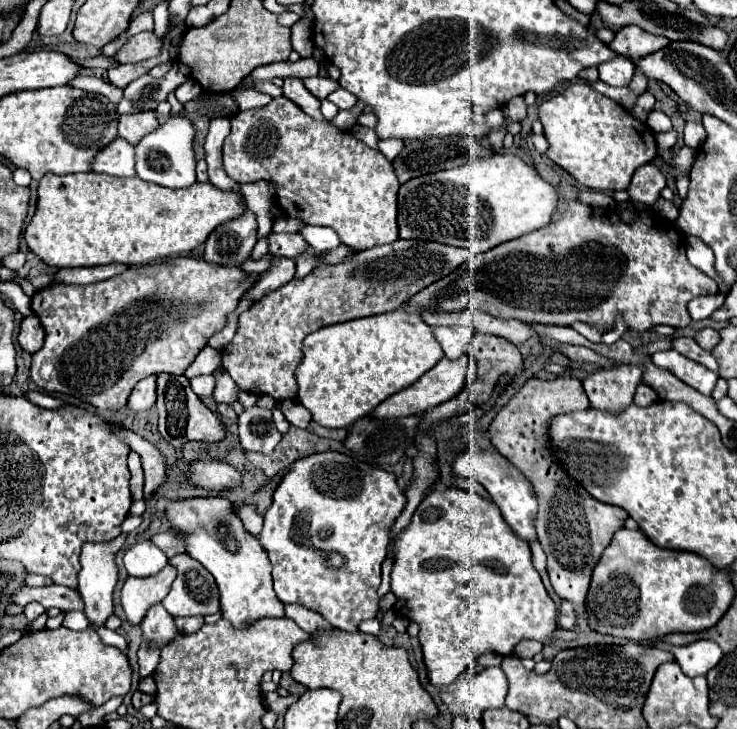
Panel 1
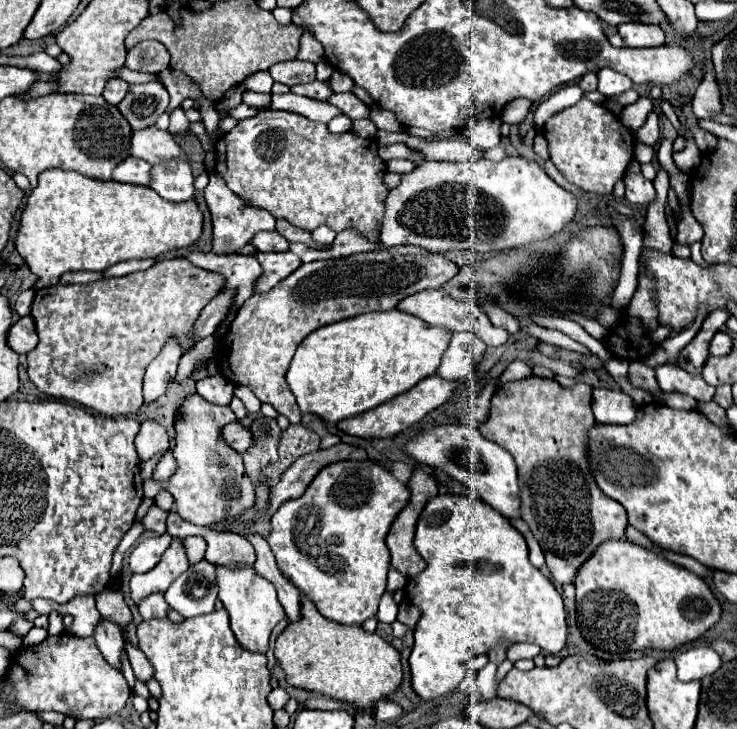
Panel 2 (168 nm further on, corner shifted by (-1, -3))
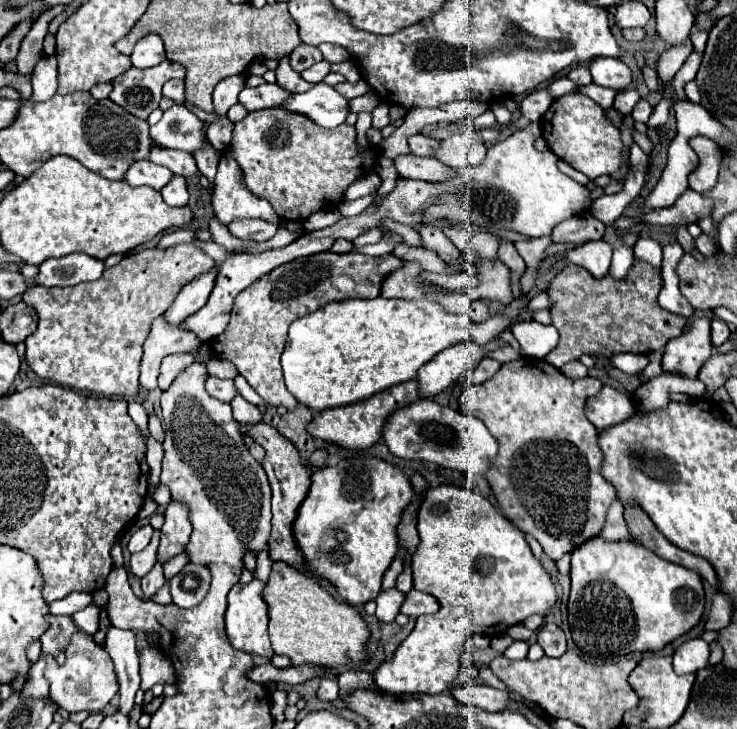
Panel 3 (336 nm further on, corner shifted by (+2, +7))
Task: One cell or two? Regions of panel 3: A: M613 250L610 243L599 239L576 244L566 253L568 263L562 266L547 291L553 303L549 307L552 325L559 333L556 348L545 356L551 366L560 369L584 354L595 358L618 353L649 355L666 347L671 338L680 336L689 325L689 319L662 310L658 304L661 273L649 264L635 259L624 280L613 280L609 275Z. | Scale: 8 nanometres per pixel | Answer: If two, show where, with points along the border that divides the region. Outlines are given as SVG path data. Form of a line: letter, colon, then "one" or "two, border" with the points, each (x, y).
A: two, border (568, 263), (572, 262), (581, 265), (598, 279), (606, 274), (608, 275)

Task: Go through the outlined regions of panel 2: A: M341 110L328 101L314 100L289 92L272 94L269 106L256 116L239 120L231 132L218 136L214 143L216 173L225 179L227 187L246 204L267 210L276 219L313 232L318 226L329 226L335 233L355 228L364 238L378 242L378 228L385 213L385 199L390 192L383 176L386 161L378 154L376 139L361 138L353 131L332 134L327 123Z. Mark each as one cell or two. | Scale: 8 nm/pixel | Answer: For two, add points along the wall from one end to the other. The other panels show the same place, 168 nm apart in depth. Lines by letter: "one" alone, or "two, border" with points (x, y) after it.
A: two, border (263, 110), (292, 111), (325, 125)

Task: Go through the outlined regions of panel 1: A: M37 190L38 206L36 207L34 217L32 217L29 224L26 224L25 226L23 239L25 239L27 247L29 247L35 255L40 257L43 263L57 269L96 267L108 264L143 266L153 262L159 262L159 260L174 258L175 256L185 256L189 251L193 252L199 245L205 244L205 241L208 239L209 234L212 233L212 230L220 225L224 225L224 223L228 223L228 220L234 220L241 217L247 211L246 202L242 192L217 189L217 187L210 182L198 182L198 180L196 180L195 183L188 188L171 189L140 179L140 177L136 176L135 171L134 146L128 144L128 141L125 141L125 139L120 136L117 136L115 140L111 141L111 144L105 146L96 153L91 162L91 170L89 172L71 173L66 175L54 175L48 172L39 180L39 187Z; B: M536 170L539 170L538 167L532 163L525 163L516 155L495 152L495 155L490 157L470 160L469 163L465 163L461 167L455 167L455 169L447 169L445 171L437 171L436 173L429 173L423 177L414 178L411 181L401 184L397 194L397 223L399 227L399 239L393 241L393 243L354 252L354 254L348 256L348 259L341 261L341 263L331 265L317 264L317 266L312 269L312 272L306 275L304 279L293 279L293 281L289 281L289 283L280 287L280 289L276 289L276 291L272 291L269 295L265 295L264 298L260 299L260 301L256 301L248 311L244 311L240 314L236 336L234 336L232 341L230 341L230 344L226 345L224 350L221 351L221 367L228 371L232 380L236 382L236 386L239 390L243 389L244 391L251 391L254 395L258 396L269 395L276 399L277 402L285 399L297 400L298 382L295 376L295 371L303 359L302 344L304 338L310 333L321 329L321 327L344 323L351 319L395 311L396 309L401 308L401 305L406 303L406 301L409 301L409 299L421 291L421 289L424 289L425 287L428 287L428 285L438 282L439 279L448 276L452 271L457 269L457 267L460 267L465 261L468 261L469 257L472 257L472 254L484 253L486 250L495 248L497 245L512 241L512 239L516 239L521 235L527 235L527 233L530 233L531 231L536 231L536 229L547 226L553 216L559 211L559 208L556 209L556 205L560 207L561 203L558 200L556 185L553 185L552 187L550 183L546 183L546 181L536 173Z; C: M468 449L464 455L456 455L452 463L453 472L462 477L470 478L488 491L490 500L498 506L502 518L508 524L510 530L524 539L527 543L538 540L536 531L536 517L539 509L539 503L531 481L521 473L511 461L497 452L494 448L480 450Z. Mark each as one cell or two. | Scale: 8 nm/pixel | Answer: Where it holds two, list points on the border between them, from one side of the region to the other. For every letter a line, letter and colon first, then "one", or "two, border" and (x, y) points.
A: two, border (90, 170), (108, 175), (135, 176)
B: two, border (399, 238), (433, 240), (465, 247), (472, 253)
C: one

